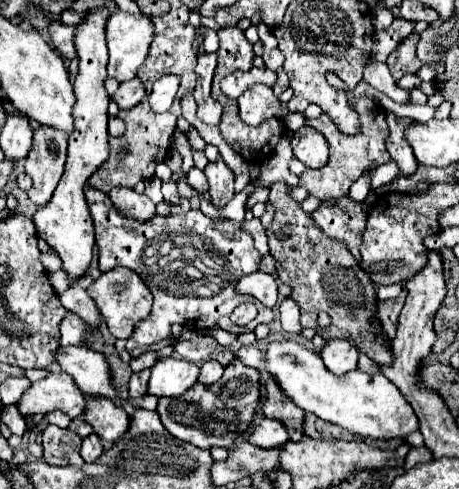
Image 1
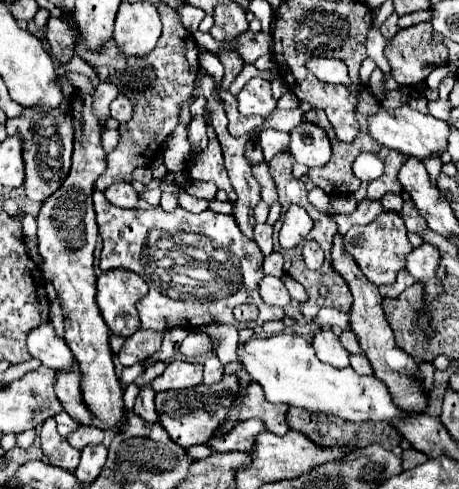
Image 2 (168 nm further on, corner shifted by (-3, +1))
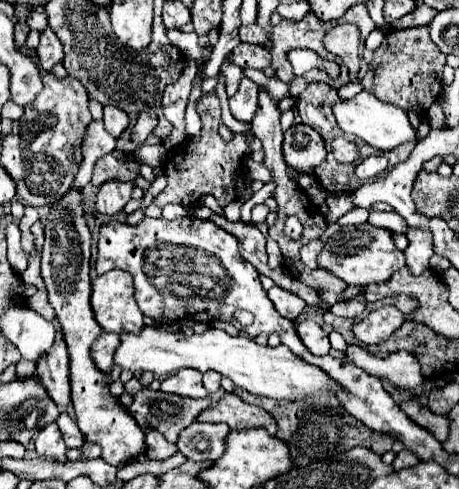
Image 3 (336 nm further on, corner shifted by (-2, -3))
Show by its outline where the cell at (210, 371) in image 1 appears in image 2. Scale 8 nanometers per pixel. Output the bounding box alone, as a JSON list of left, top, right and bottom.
[204,357,224,385]

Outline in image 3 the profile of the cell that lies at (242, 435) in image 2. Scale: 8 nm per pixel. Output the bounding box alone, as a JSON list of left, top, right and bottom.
[177,421,231,461]

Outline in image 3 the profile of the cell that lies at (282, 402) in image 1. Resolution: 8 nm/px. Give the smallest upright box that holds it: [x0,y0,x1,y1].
[197,393,277,435]

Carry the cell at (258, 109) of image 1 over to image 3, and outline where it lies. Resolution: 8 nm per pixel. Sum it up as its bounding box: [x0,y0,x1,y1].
[229,79,259,121]

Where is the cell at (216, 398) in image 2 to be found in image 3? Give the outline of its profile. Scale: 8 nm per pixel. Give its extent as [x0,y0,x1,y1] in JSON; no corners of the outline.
[127,389,211,445]

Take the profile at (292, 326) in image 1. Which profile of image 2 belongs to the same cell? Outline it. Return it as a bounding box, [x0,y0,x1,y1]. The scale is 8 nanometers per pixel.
[316,307,348,331]

